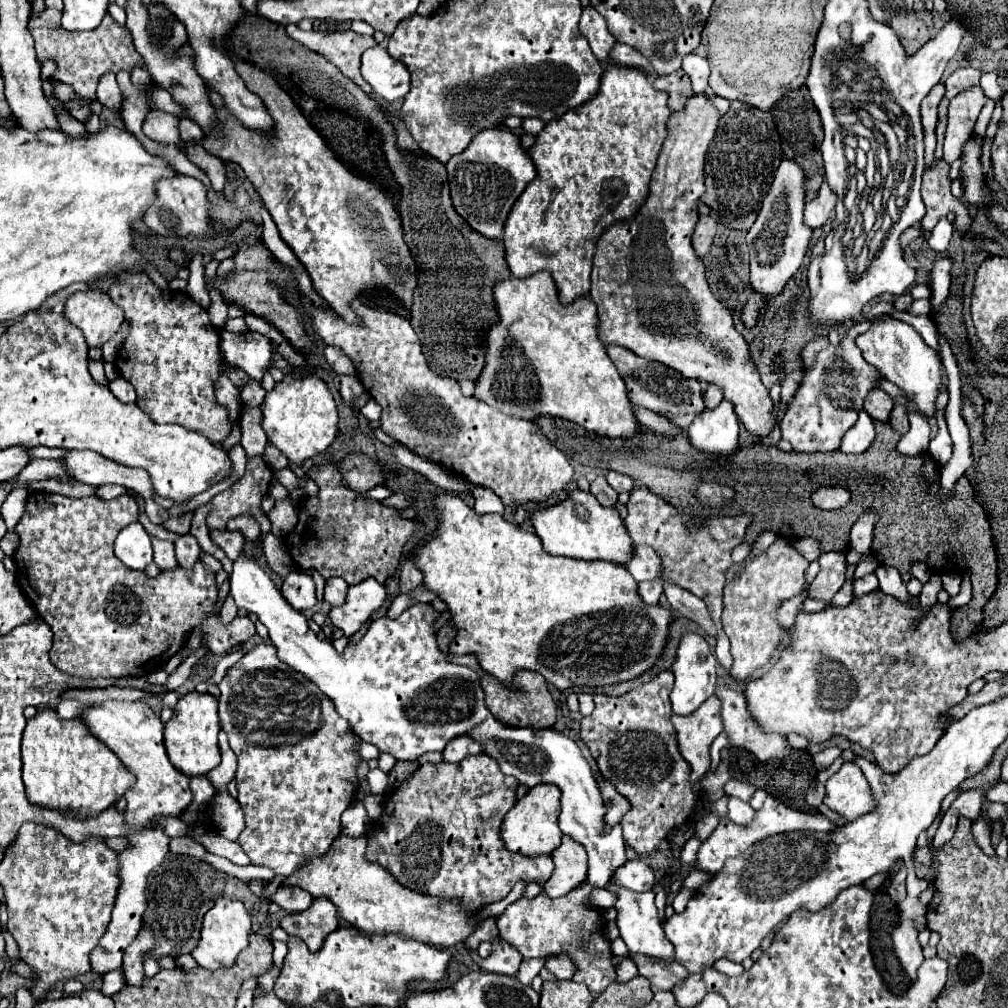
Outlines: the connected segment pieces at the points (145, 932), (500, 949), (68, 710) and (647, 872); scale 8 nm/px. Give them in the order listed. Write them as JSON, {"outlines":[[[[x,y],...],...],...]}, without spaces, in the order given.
{"outlines":[[[[141,929],[135,943],[133,943],[133,977],[125,977],[127,983],[139,985],[143,981],[143,977],[145,977],[145,973],[143,973],[143,953],[147,953],[153,947],[155,947],[153,931],[151,929]]],[[[495,939],[493,941],[493,951],[487,959],[481,959],[477,953],[471,953],[471,957],[475,959],[475,963],[489,973],[499,973],[499,975],[509,975],[509,977],[517,977],[519,971],[519,963],[521,963],[521,953],[511,947],[507,941],[503,939]]],[[[61,701],[61,703],[55,707],[55,711],[59,713],[61,719],[73,719],[73,717],[77,717],[79,707],[81,707],[79,701]]],[[[627,861],[623,867],[619,867],[619,871],[615,871],[615,879],[611,879],[611,883],[619,883],[625,889],[631,891],[649,891],[655,883],[655,875],[651,871],[651,867],[647,867],[643,861]]]]}

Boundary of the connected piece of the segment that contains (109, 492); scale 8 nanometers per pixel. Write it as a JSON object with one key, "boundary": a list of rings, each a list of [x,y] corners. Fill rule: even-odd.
{"boundary":[[[99,485],[99,489],[97,489],[97,495],[103,499],[115,499],[123,493],[127,493],[127,489],[123,485]]]}

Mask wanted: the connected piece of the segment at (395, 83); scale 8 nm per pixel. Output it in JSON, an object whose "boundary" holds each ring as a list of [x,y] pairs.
{"boundary":[[[381,45],[363,53],[361,75],[385,101],[401,99],[409,91],[411,77],[407,67],[401,61],[391,59],[391,55]]]}

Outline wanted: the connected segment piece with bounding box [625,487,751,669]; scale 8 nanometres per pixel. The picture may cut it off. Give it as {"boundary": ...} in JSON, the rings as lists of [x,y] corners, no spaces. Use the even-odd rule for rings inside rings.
{"boundary":[[[637,487],[631,491],[627,503],[629,515],[625,517],[625,527],[633,539],[633,543],[643,543],[653,547],[665,567],[667,579],[681,585],[683,589],[691,591],[693,595],[701,597],[709,609],[709,615],[717,629],[717,647],[715,655],[717,661],[729,669],[733,657],[729,653],[729,637],[721,625],[721,597],[725,587],[725,571],[733,565],[731,563],[731,549],[743,541],[745,529],[751,521],[749,515],[739,517],[721,517],[721,519],[707,519],[697,527],[689,527],[689,515],[681,515],[669,505],[665,499],[653,495],[647,487]]]}

